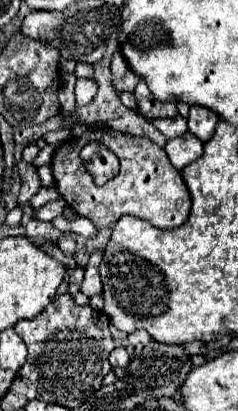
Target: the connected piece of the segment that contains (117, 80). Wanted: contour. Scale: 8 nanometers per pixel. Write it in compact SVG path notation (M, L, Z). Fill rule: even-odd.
M123 49L115 51L111 61L111 71L113 71L113 85L117 91L133 91L137 87L139 77L127 65L127 59L123 57Z

